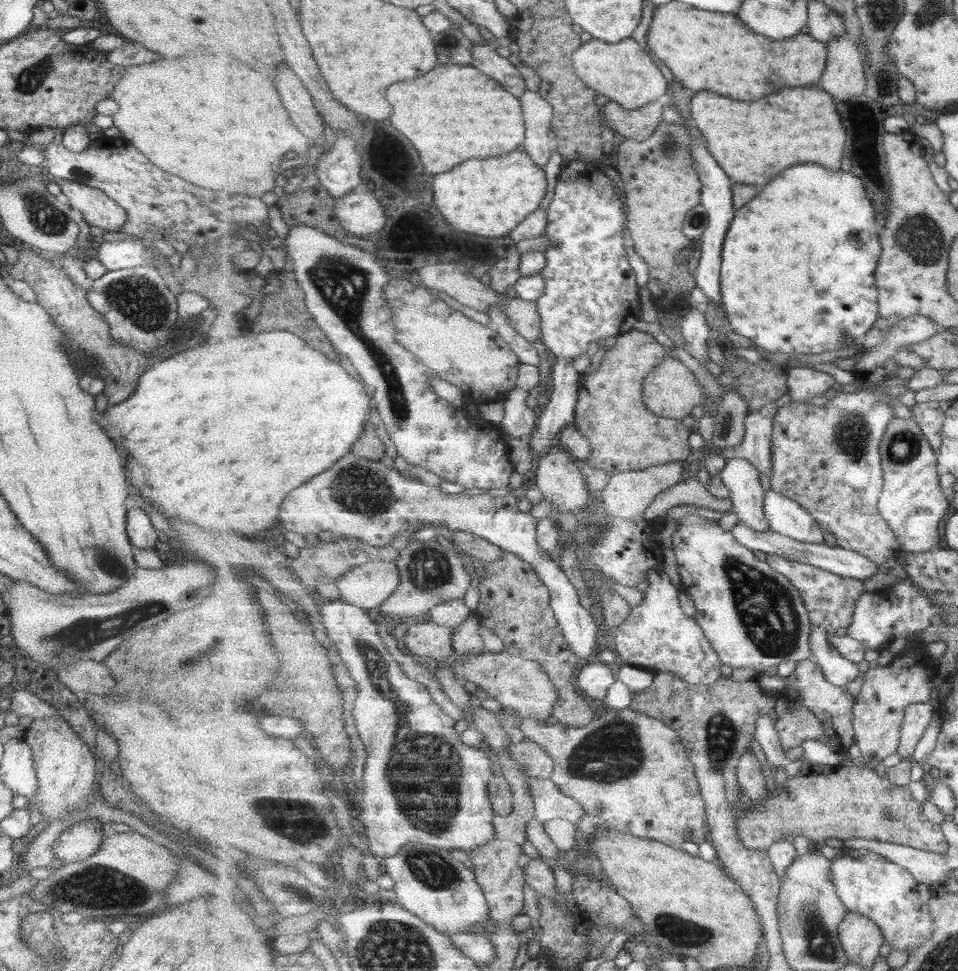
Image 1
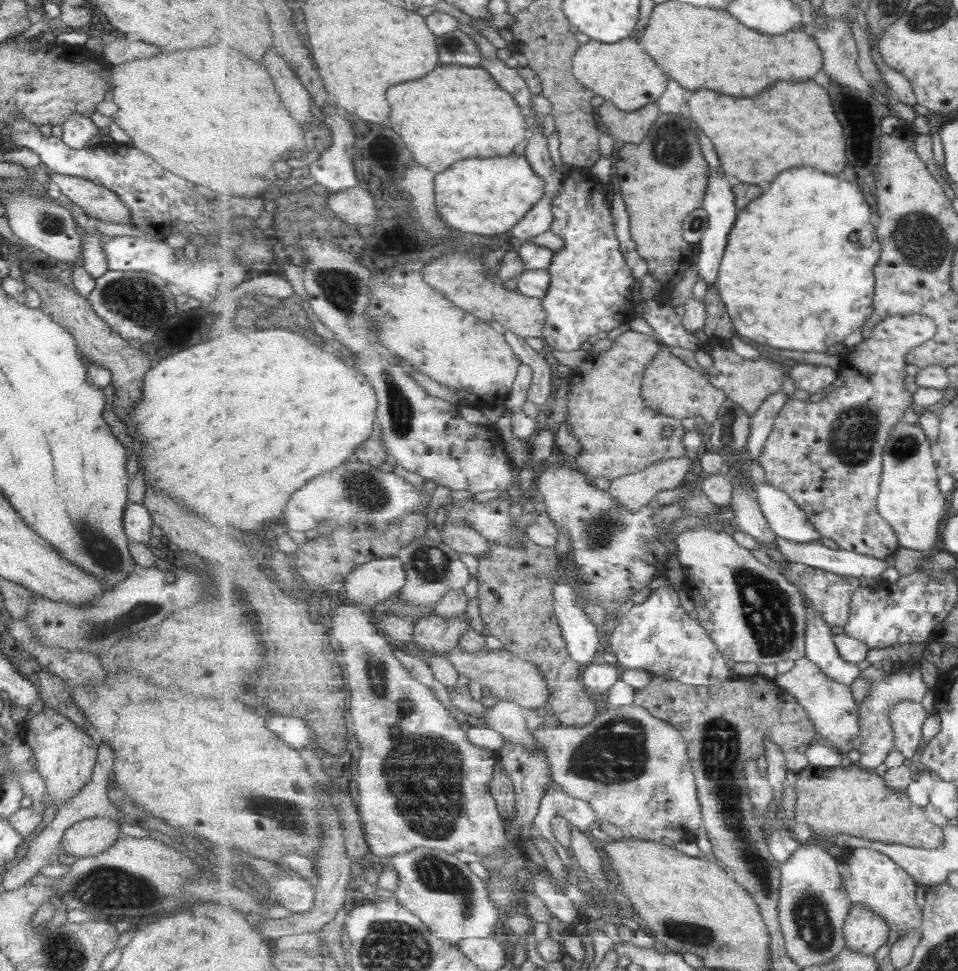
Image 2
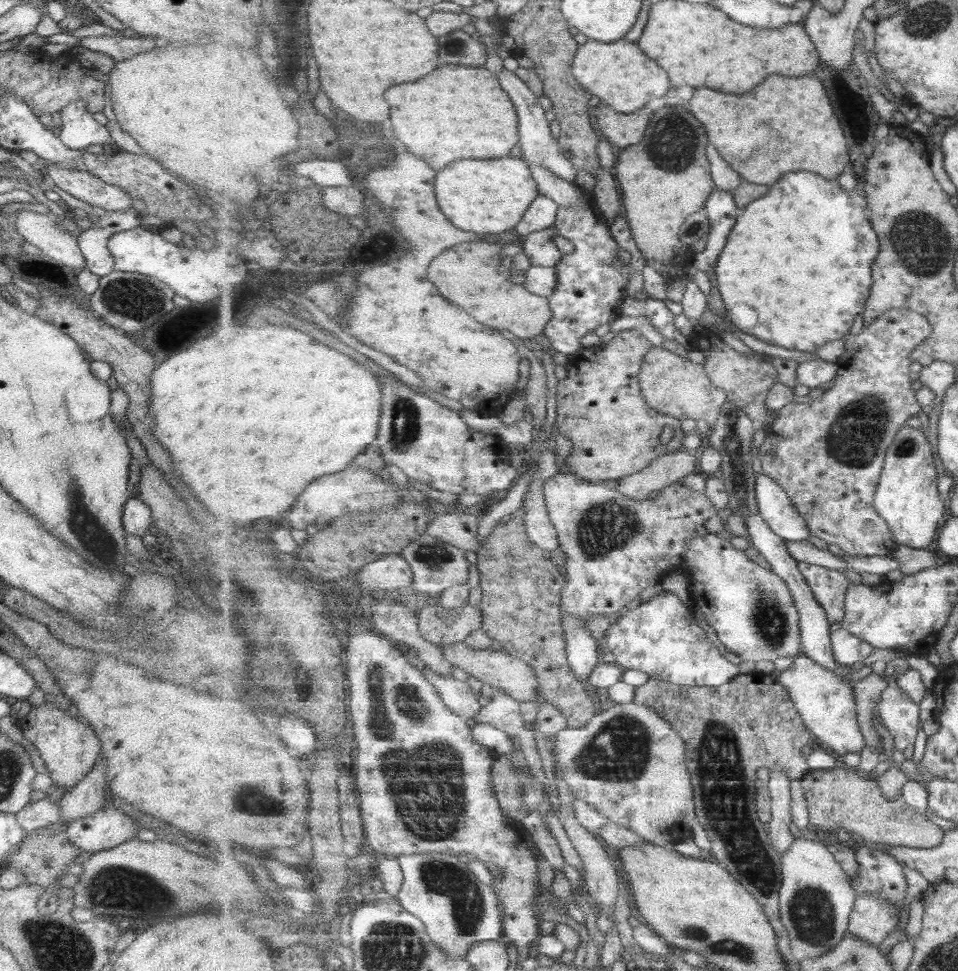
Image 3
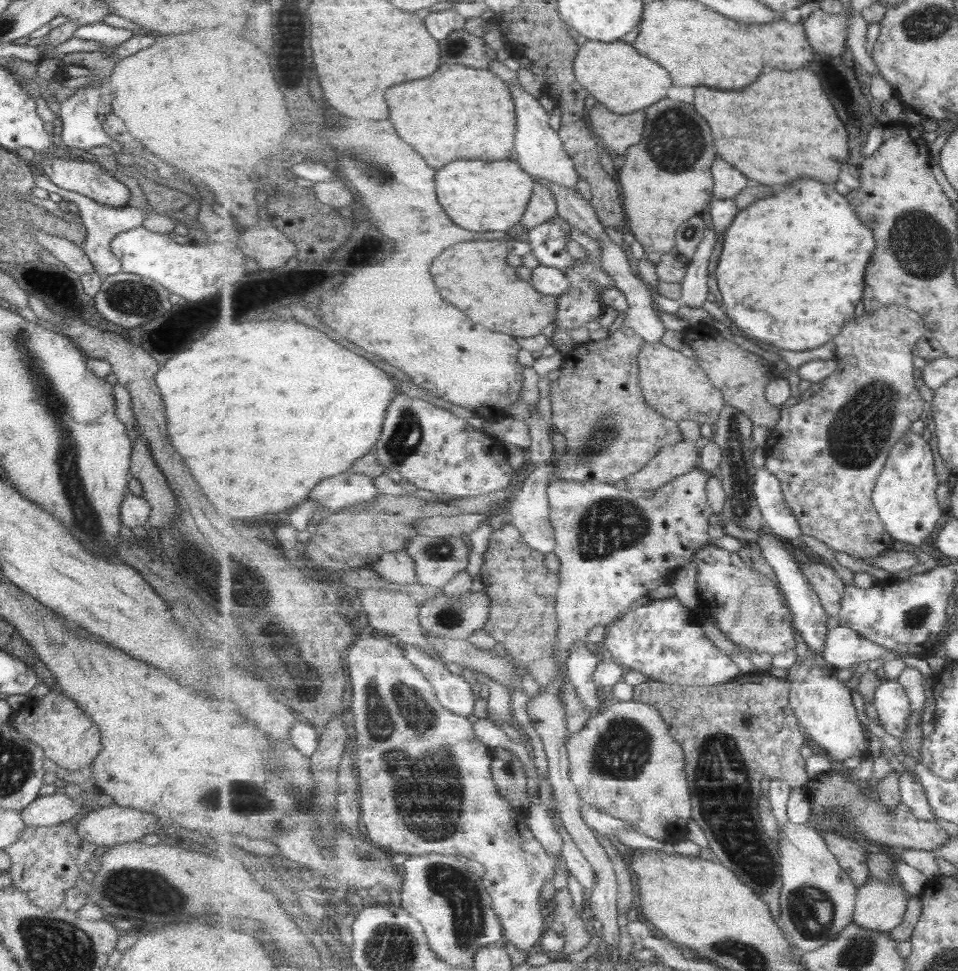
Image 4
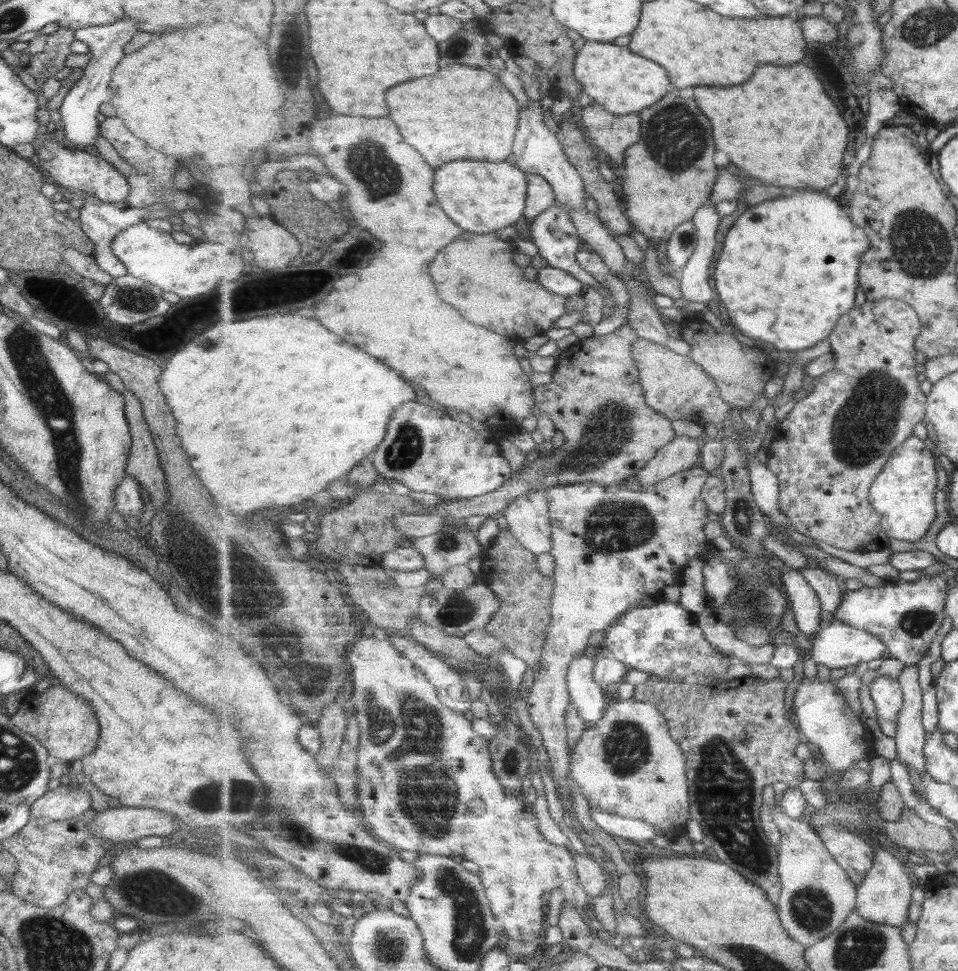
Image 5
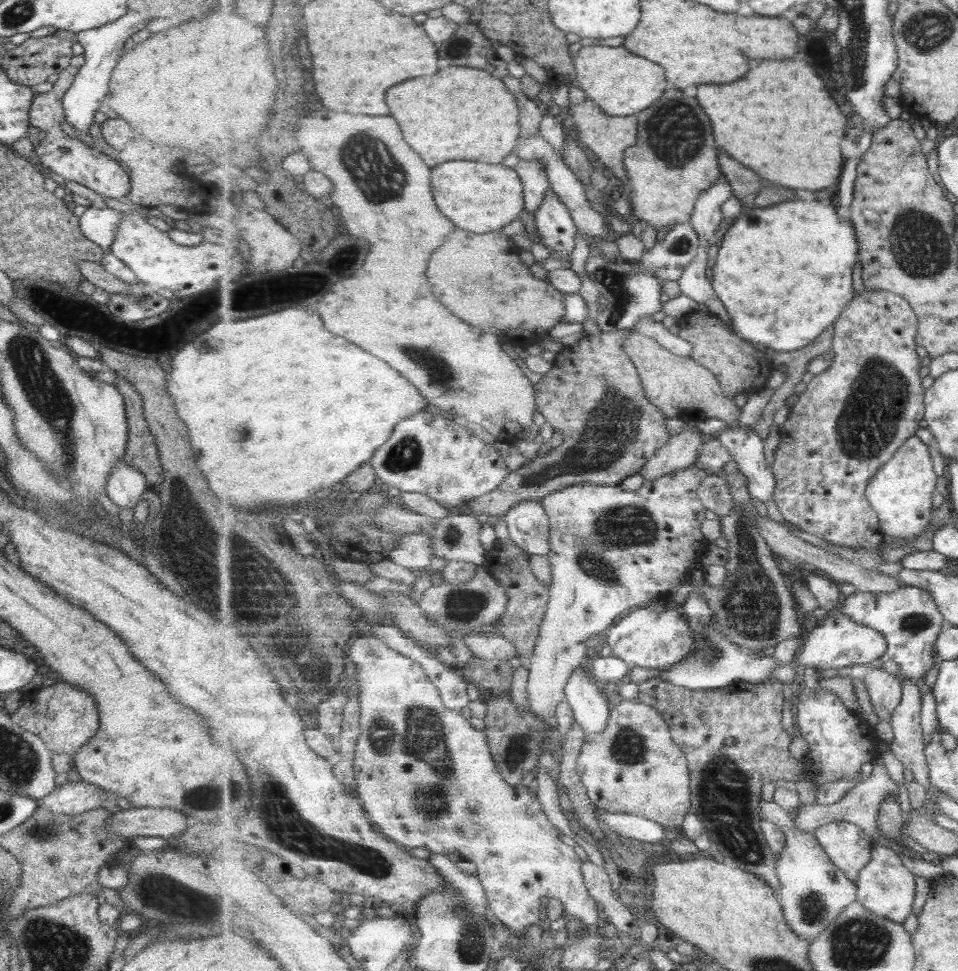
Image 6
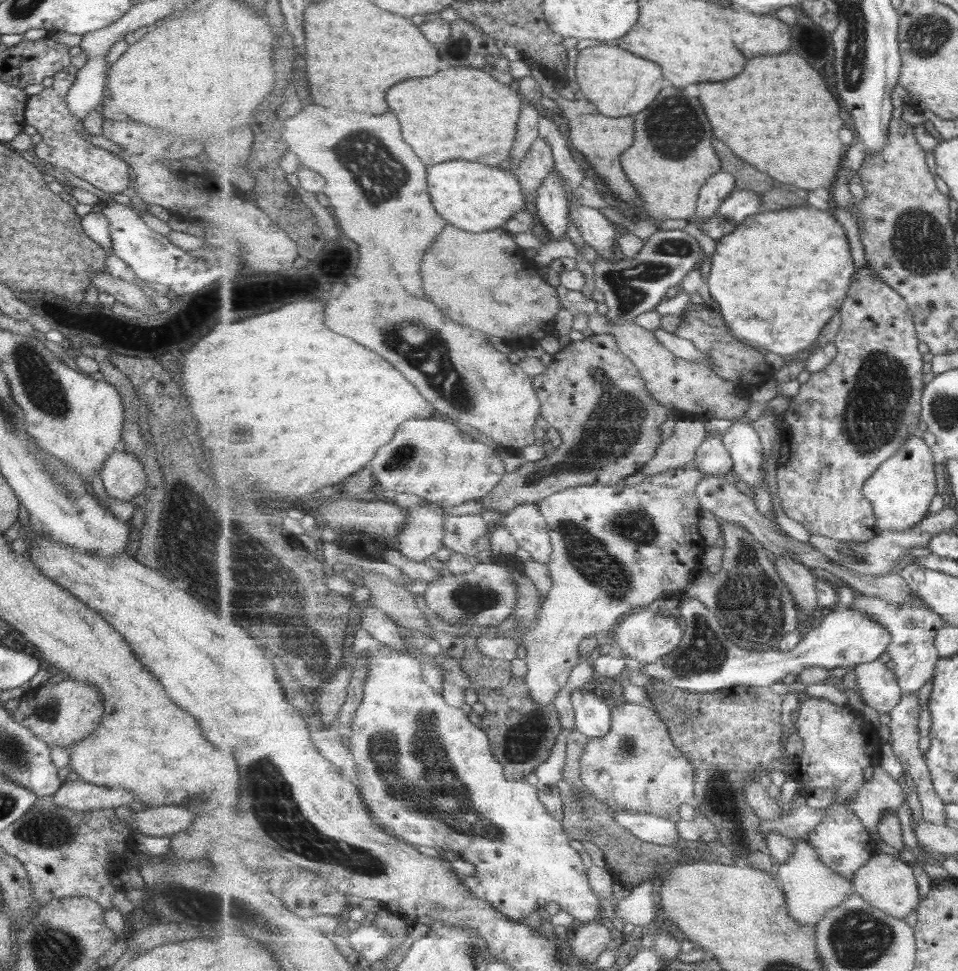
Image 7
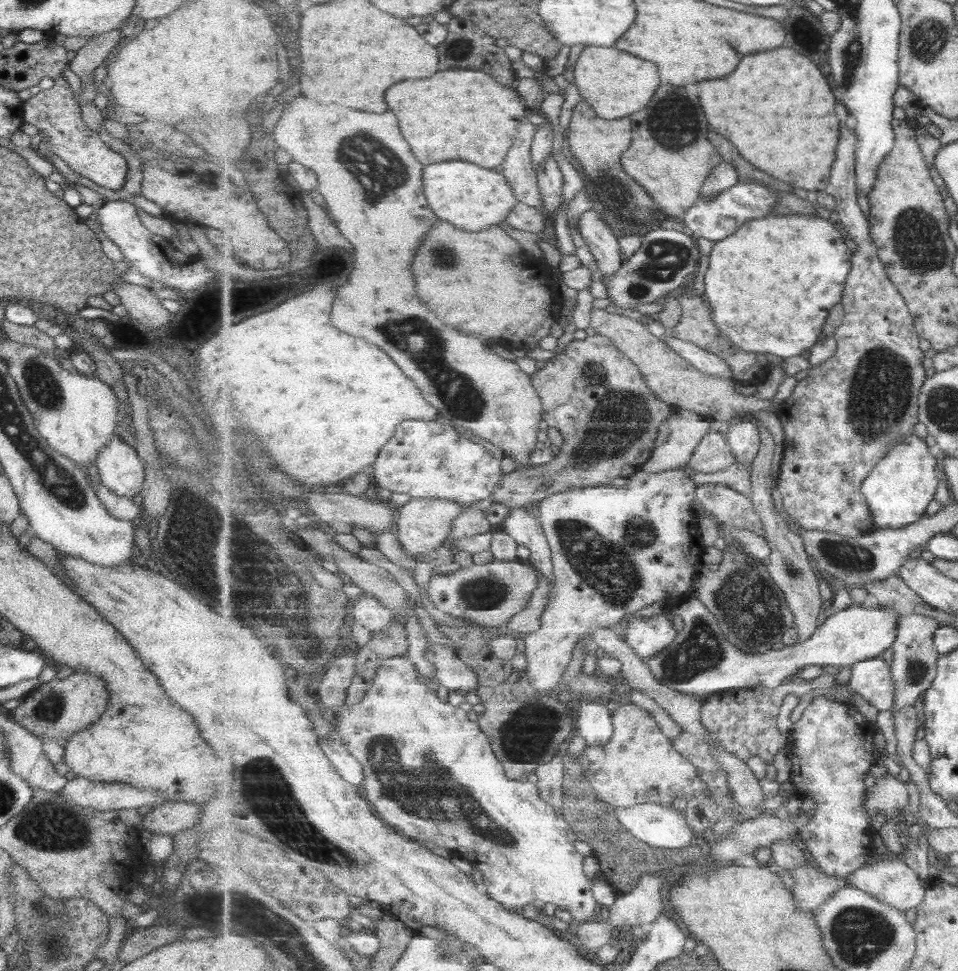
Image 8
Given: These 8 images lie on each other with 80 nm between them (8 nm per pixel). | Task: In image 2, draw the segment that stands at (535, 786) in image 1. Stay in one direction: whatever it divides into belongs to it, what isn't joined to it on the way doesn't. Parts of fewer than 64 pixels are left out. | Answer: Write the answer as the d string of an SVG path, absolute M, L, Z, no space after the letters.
M554 782L548 784L534 820L535 828L539 828L541 834L549 840L553 840L552 820L555 817L566 818L586 833L599 820L595 809L588 802L573 798Z

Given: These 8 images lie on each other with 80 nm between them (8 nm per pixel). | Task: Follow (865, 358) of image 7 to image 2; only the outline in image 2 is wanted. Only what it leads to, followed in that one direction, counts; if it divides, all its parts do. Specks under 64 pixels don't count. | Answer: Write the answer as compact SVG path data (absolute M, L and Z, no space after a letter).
M911 312L889 315L881 324L878 324L874 328L873 334L869 338L863 337L863 341L855 345L849 352L845 352L841 355L842 363L839 370L841 374L843 374L843 378L831 393L827 394L825 398L817 403L803 403L791 398L781 409L779 416L775 420L772 434L769 436L767 443L765 443L763 453L761 453L761 457L759 457L758 460L758 463L765 471L766 481L769 482L769 485L773 485L773 487L778 490L787 493L787 495L806 512L806 516L810 517L815 528L819 531L819 534L833 540L840 549L865 554L883 561L886 561L889 557L893 557L895 553L899 551L900 542L897 533L878 511L878 497L882 488L882 472L884 470L883 454L885 454L887 442L891 440L891 434L893 434L895 426L897 426L899 422L906 420L906 414L911 410L911 402L914 402L914 394L908 392L907 388L905 388L907 356L910 354L911 350L931 340L937 333L938 324L930 316Z

